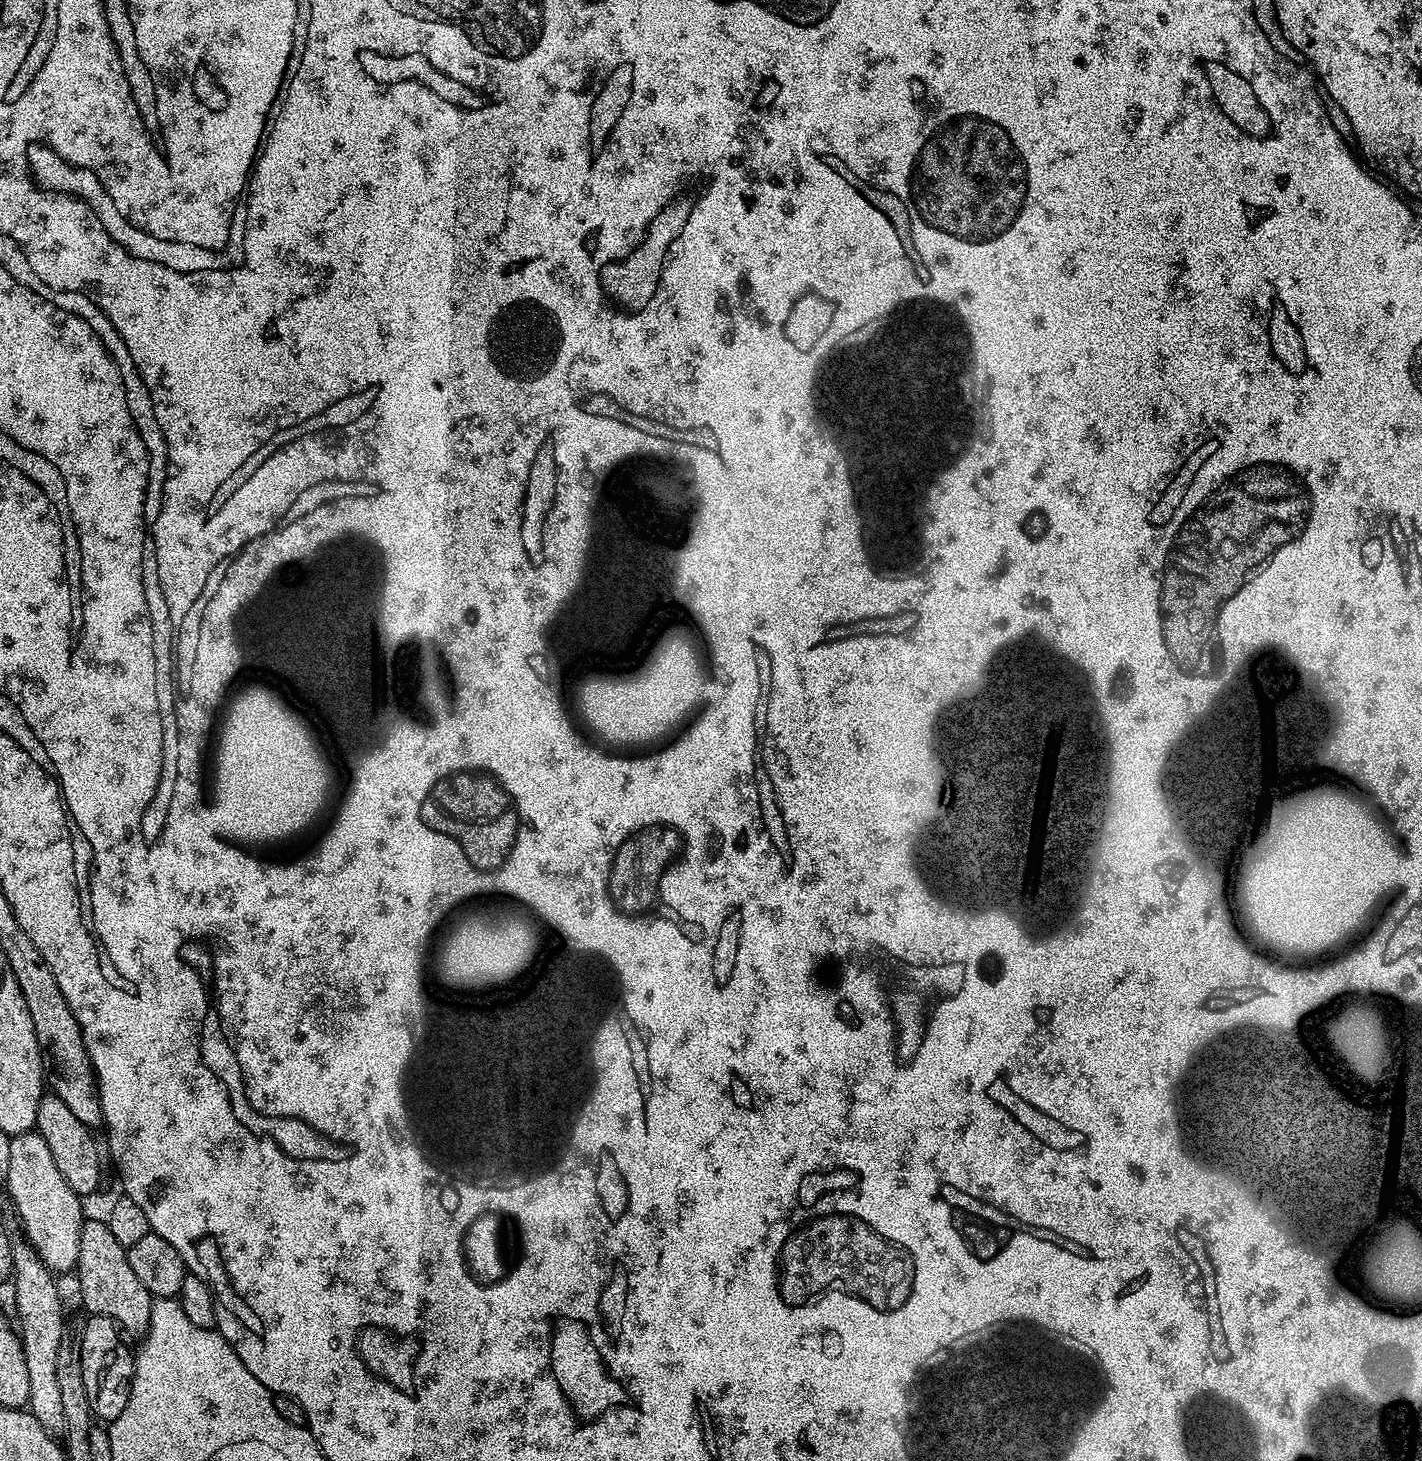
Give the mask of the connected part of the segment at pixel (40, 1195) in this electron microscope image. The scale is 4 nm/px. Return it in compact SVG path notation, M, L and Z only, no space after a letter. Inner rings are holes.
M33 1130L12 1137L10 1142L10 1174L6 1181L8 1196L12 1199L14 1215L20 1222L24 1239L42 1258L46 1267L53 1273L71 1273L76 1266L80 1249L80 1231L86 1219L86 1213L80 1209L81 1197L62 1178L46 1138Z

